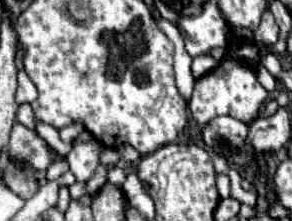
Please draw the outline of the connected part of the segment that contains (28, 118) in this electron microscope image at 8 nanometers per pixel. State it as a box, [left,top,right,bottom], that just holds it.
[17,103,35,129]

